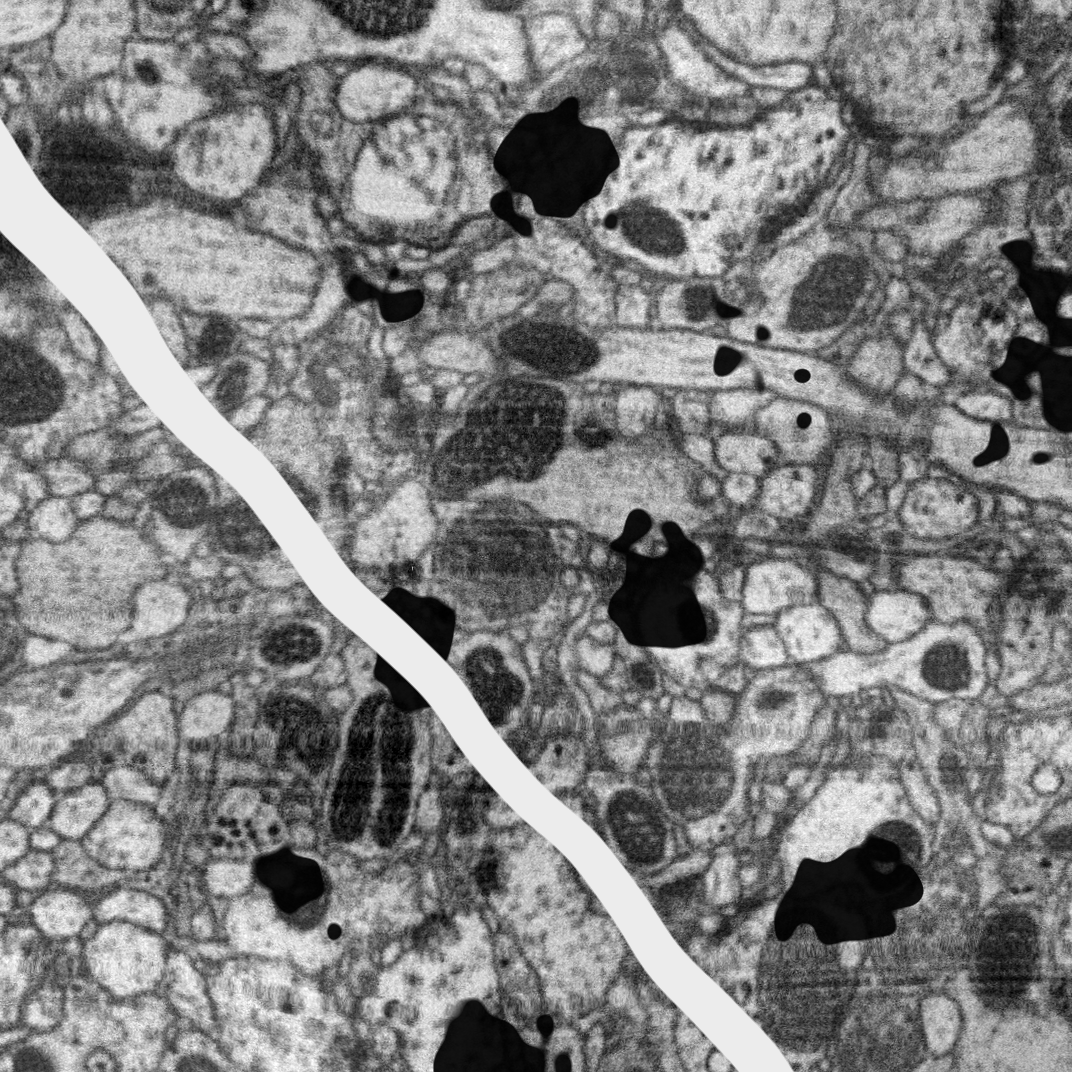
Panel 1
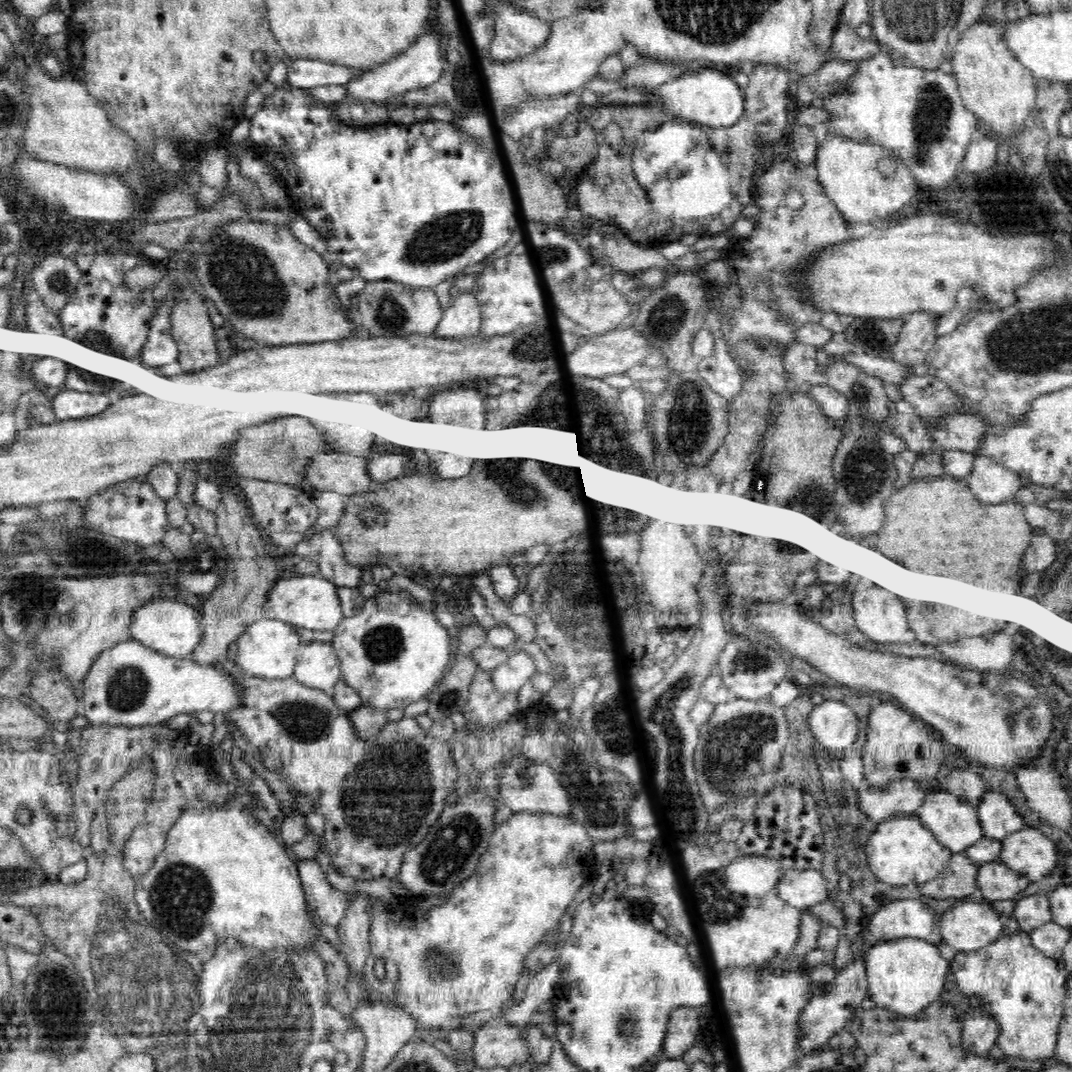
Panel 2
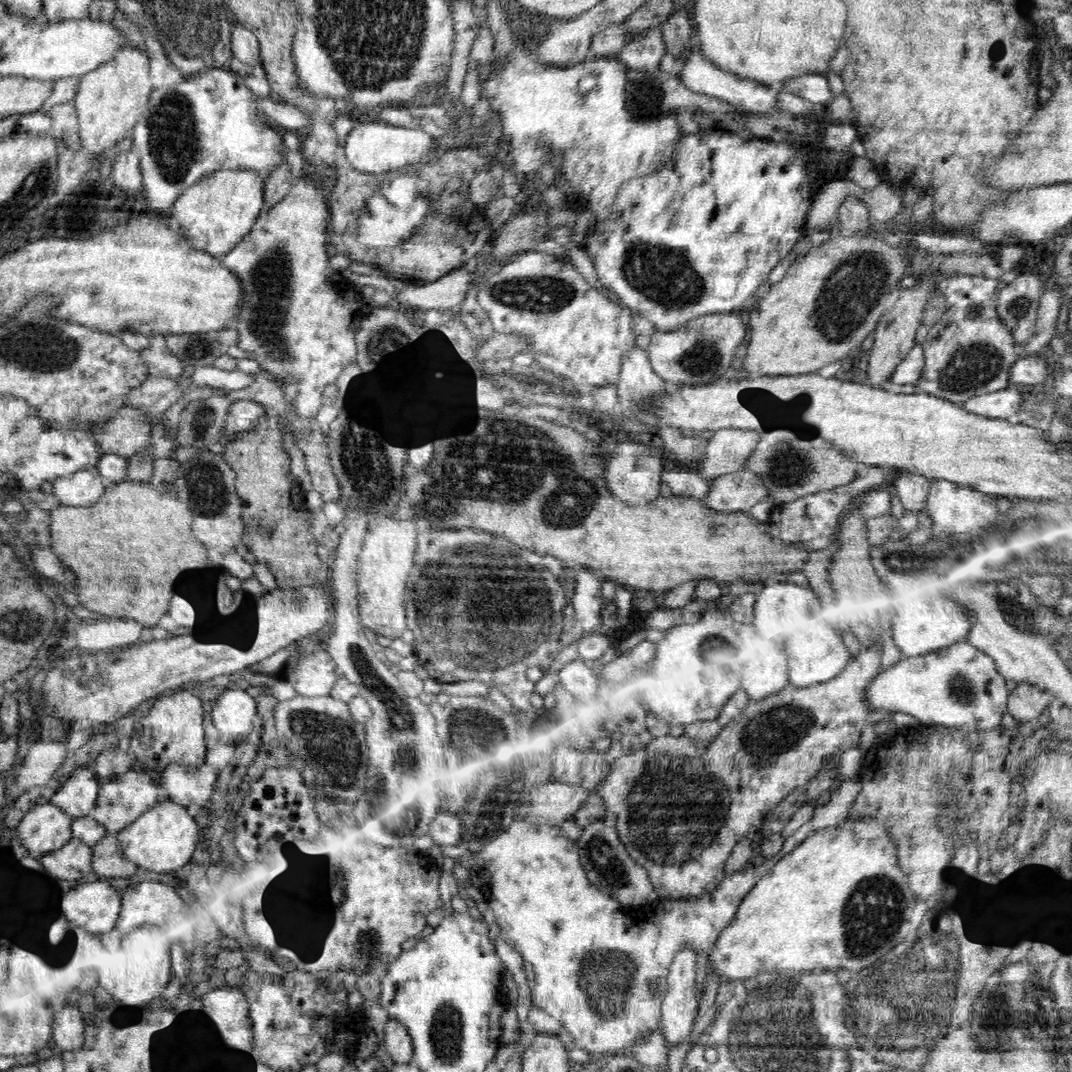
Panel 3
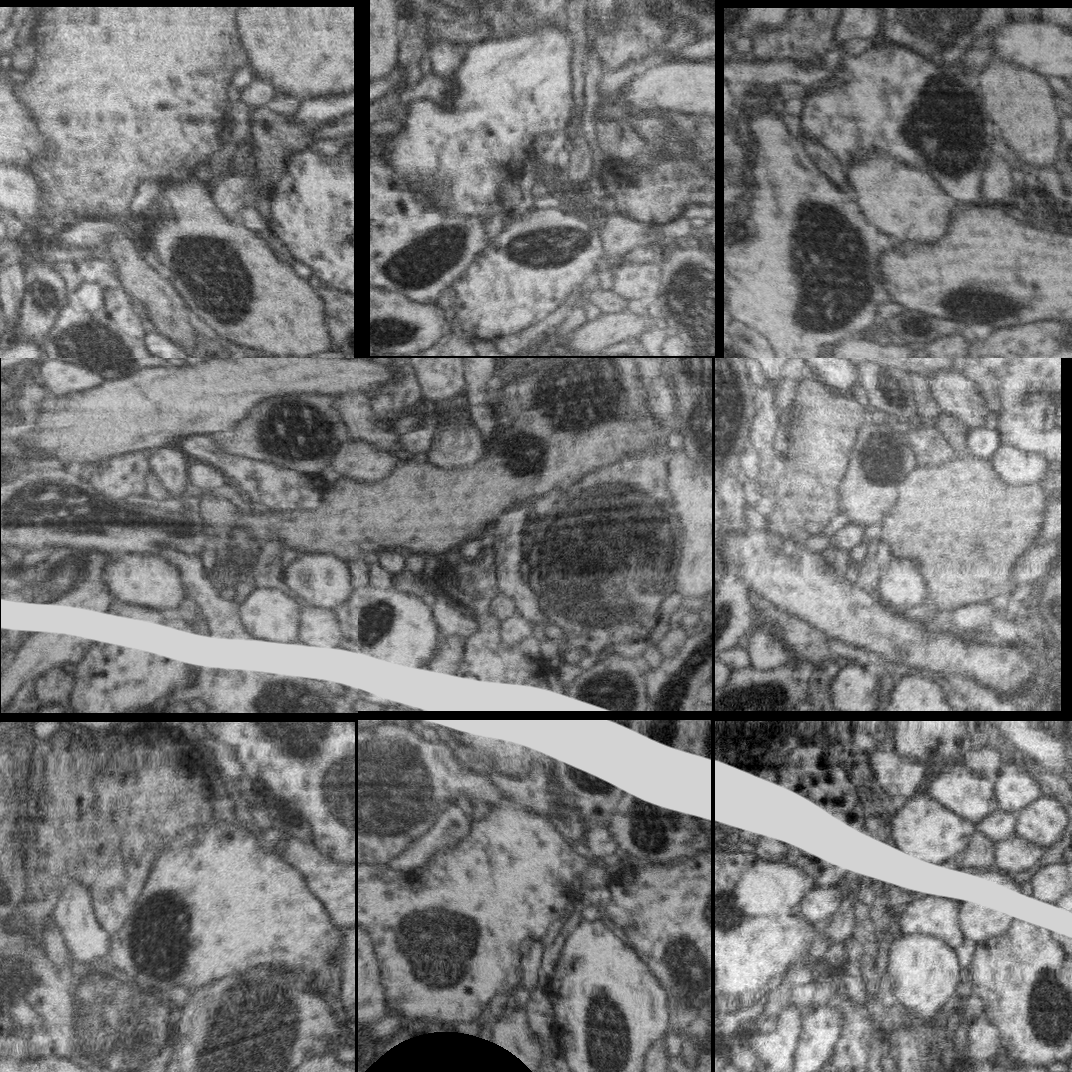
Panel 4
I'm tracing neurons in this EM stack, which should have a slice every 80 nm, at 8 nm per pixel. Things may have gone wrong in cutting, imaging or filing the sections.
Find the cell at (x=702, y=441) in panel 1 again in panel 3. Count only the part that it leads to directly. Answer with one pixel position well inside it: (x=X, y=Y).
(x=691, y=483)

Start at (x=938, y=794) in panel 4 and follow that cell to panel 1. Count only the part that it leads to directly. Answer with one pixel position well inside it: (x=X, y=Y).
(x=73, y=817)

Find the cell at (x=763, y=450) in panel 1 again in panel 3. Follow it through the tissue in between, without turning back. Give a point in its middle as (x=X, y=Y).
(x=734, y=493)

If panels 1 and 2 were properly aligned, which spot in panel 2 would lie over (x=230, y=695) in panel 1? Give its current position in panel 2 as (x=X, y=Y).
(x=810, y=704)

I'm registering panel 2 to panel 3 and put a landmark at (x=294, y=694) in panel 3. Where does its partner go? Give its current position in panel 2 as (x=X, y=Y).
(x=770, y=702)

